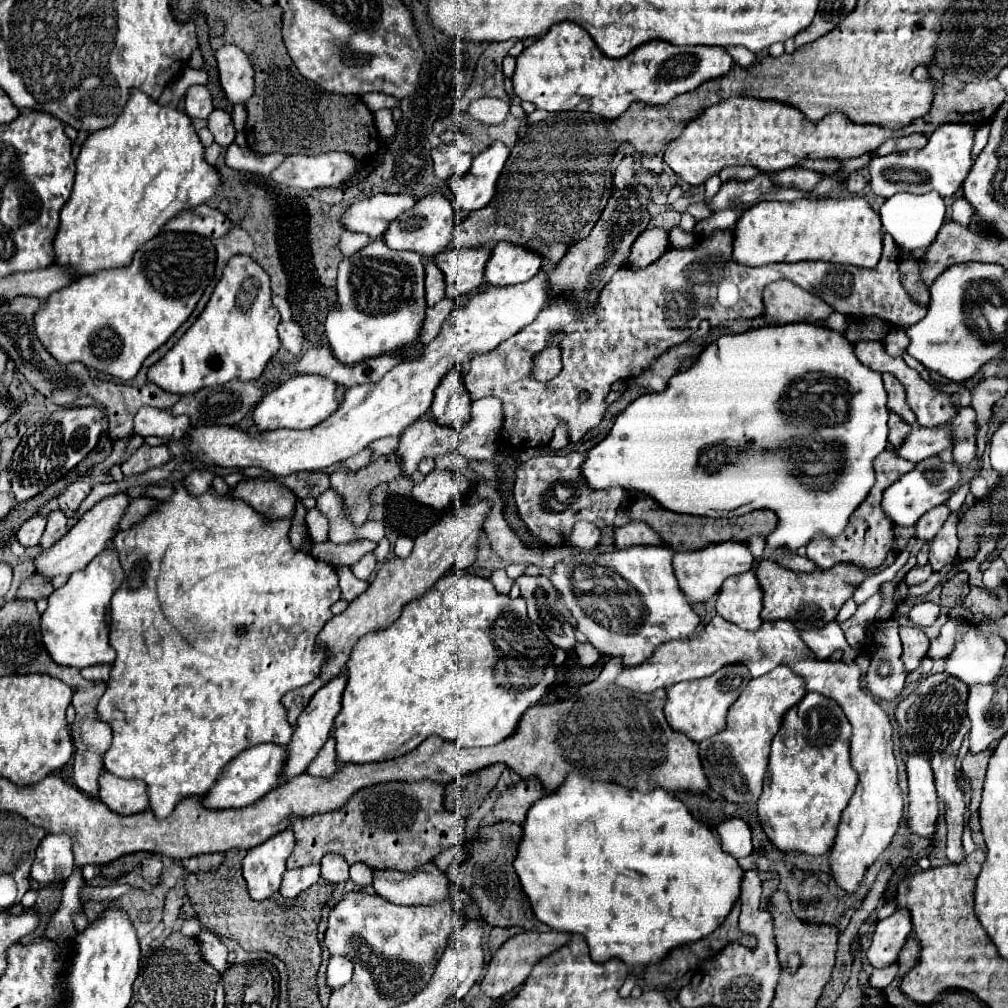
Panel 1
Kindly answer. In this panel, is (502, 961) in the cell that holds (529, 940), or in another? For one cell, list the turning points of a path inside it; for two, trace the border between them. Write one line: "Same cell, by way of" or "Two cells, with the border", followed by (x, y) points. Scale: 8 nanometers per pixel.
Same cell, by way of (513, 946)

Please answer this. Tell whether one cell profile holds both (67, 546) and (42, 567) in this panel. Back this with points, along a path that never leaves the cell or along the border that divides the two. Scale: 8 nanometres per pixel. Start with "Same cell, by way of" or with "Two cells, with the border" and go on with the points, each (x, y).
Same cell, by way of (56, 557)

